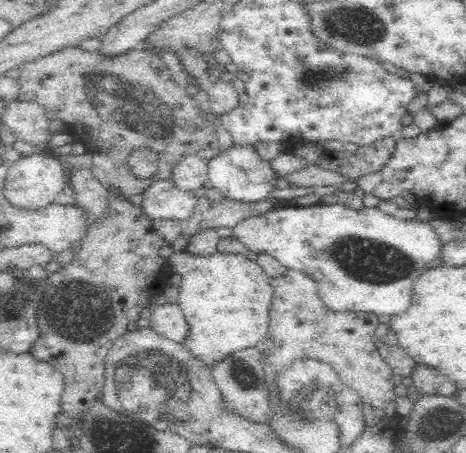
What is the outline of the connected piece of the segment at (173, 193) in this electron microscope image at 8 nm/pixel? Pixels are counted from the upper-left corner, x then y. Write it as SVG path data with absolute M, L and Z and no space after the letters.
M171 178L155 181L141 195L147 215L153 219L175 219L180 224L193 217L200 202L193 192L179 190Z

